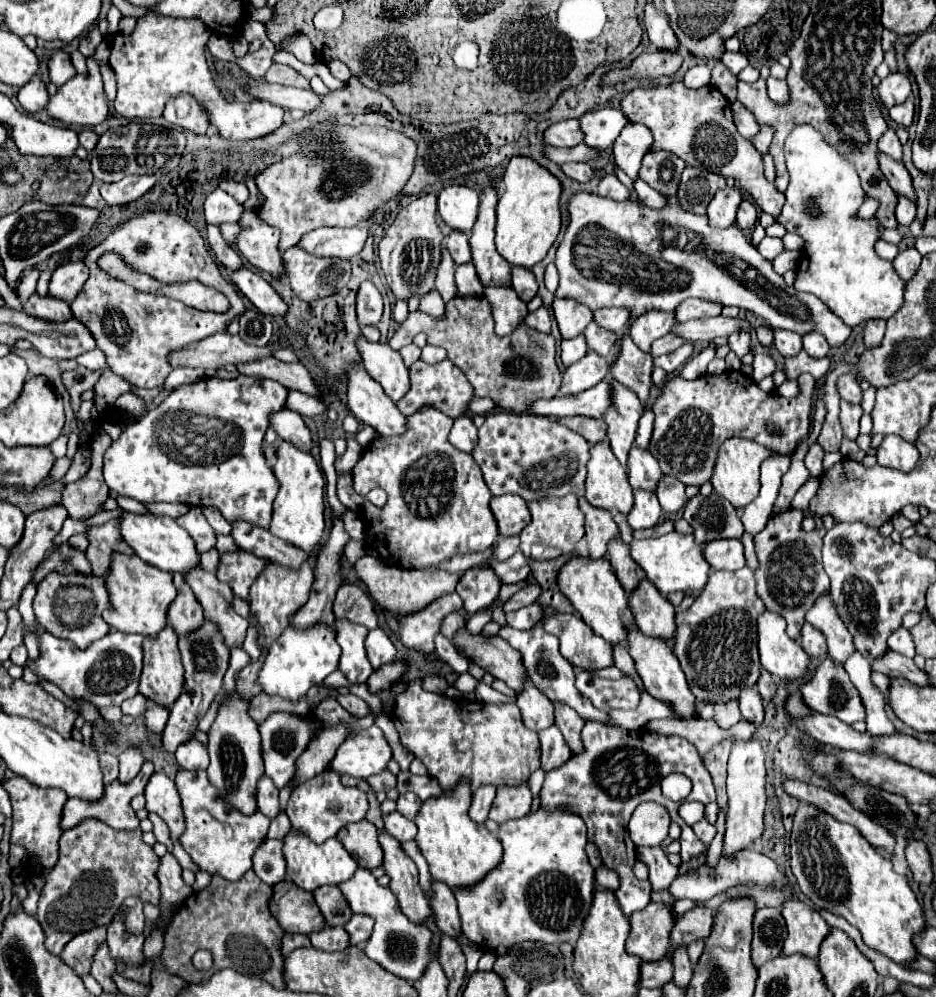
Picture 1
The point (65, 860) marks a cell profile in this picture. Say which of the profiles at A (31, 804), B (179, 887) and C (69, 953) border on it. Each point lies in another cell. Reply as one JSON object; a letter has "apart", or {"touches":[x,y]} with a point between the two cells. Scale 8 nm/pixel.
{"A":{"touches":[57,852]},"B":{"touches":[158,879]},"C":{"touches":[77,934]}}

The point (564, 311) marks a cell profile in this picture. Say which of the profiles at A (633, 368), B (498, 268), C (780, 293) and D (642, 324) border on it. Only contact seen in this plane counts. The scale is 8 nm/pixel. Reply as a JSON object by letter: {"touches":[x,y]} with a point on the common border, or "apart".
{"A":"apart","B":"apart","C":{"touches":[576,300]},"D":"apart"}

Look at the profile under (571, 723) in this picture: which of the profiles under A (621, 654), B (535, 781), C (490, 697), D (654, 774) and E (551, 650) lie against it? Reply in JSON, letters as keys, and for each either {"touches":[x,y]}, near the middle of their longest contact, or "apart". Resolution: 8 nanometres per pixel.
{"A":"apart","B":"apart","C":"apart","D":{"touches":[580,740]},"E":{"touches":[571,708]}}

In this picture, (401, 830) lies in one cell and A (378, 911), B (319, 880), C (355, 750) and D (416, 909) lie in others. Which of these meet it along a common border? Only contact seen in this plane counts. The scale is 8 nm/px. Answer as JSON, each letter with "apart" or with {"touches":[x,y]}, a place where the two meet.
{"A":"apart","B":"apart","C":"apart","D":{"touches":[393,836]}}

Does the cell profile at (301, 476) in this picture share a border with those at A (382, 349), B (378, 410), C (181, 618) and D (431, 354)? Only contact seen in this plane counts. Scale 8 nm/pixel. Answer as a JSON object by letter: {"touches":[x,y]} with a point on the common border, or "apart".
{"A":"apart","B":"apart","C":"apart","D":"apart"}

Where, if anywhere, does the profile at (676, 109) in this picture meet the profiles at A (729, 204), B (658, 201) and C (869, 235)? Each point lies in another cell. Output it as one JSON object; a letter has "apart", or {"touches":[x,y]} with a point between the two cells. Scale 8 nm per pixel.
{"A":{"touches":[741,189]},"B":"apart","C":{"touches":[782,205]}}

